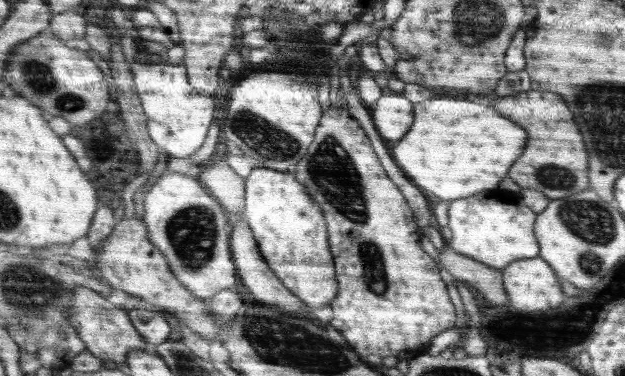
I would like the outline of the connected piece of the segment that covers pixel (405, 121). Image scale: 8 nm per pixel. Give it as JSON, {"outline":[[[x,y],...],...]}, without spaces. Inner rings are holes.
{"outline":[[[385,91],[370,109],[372,121],[382,138],[400,141],[412,125],[412,103],[400,94]]]}

